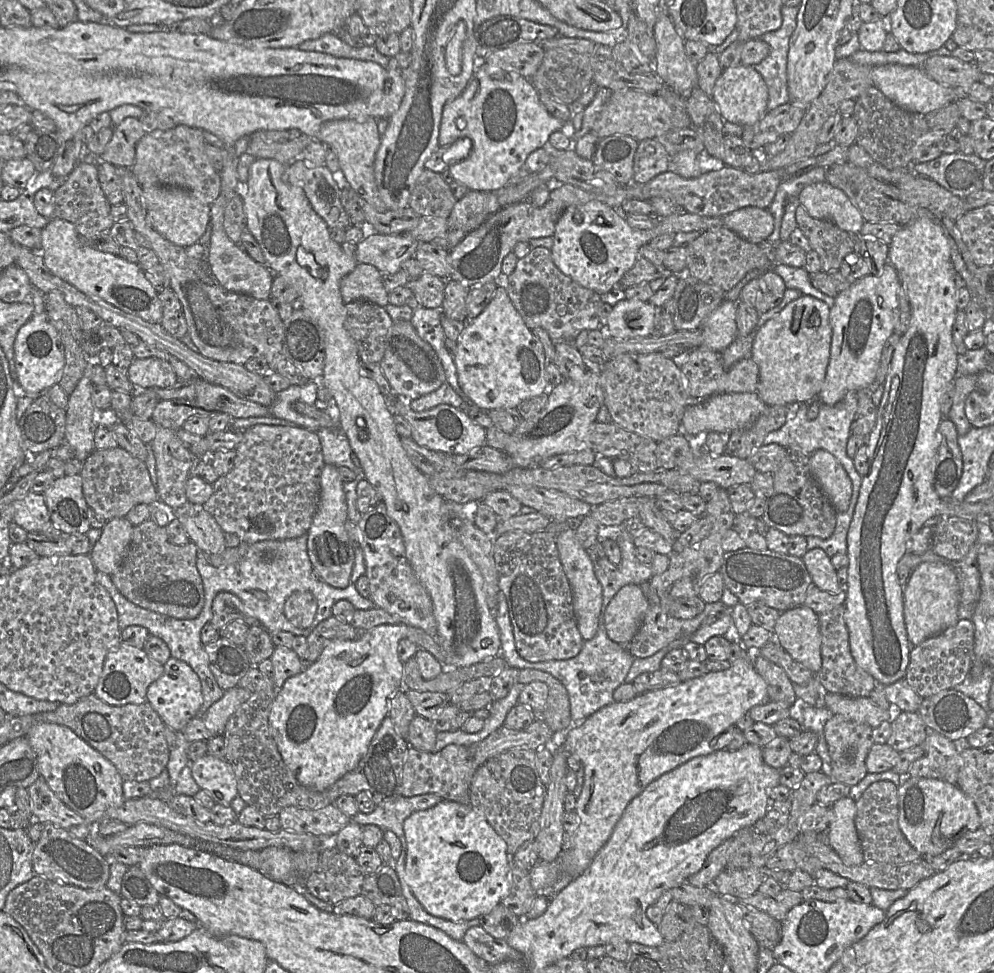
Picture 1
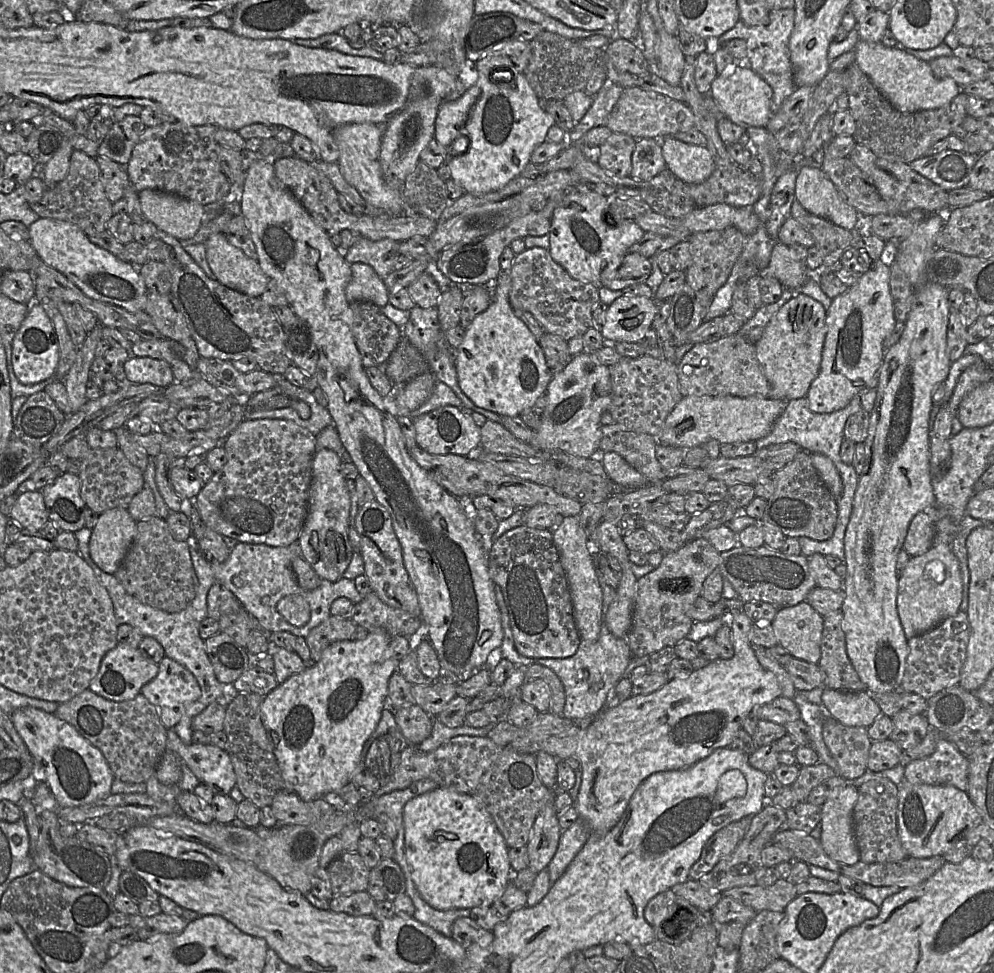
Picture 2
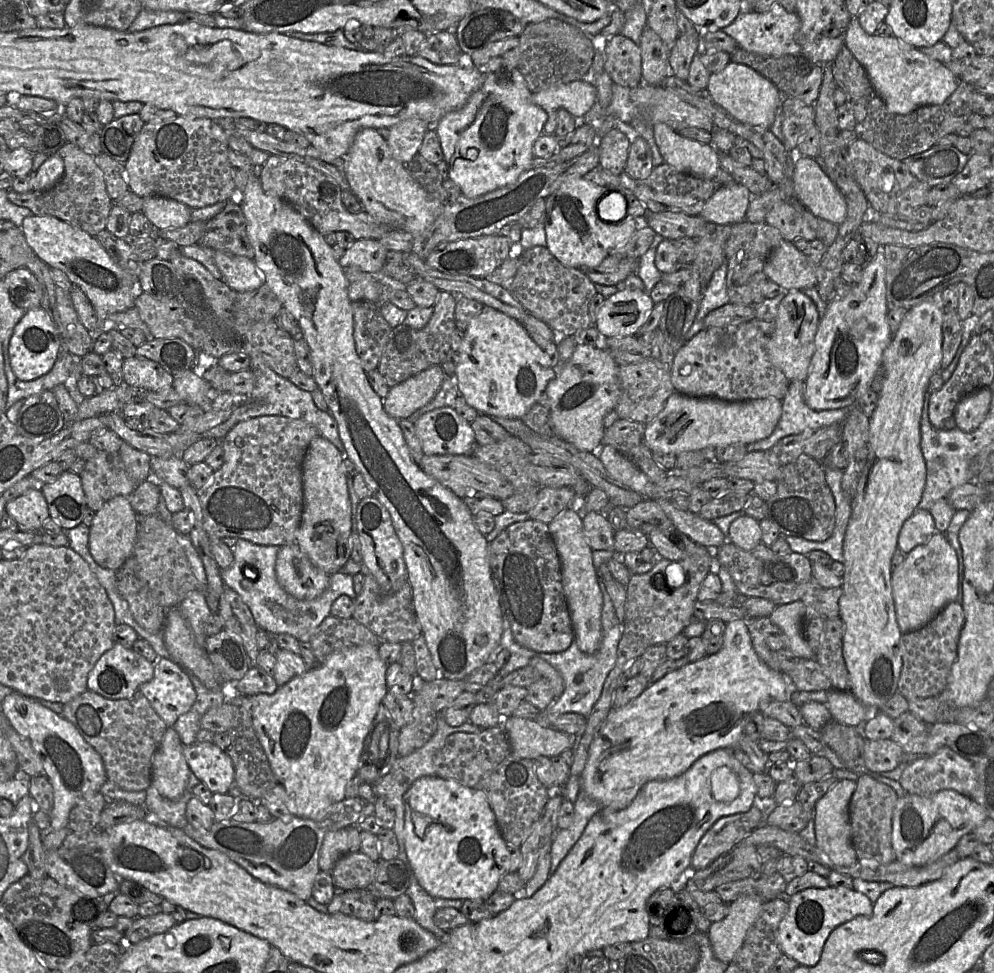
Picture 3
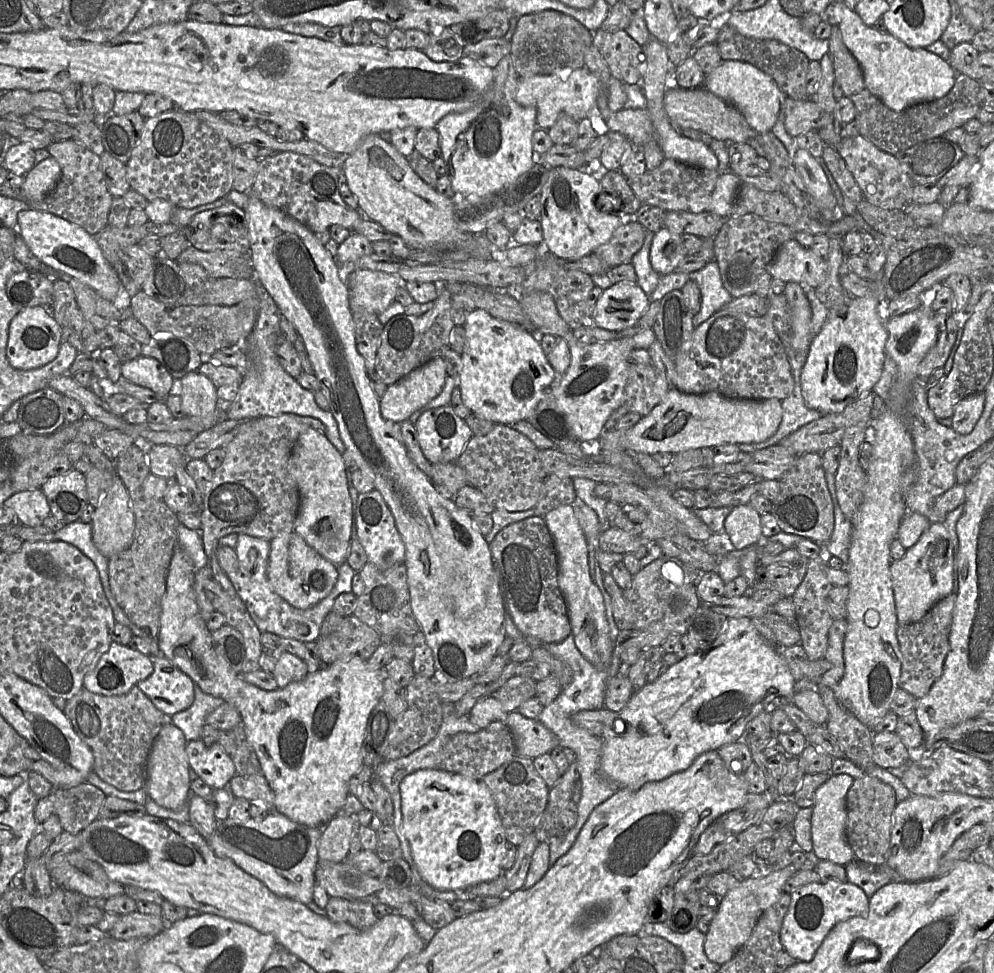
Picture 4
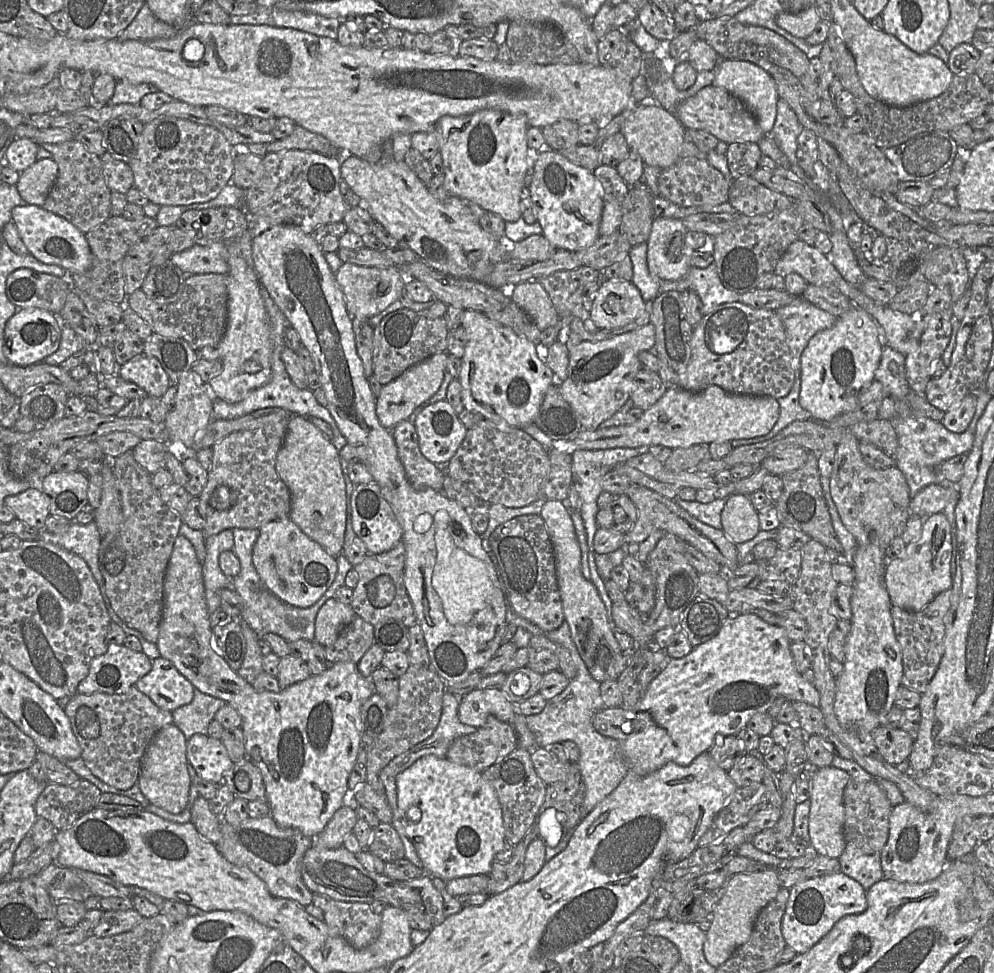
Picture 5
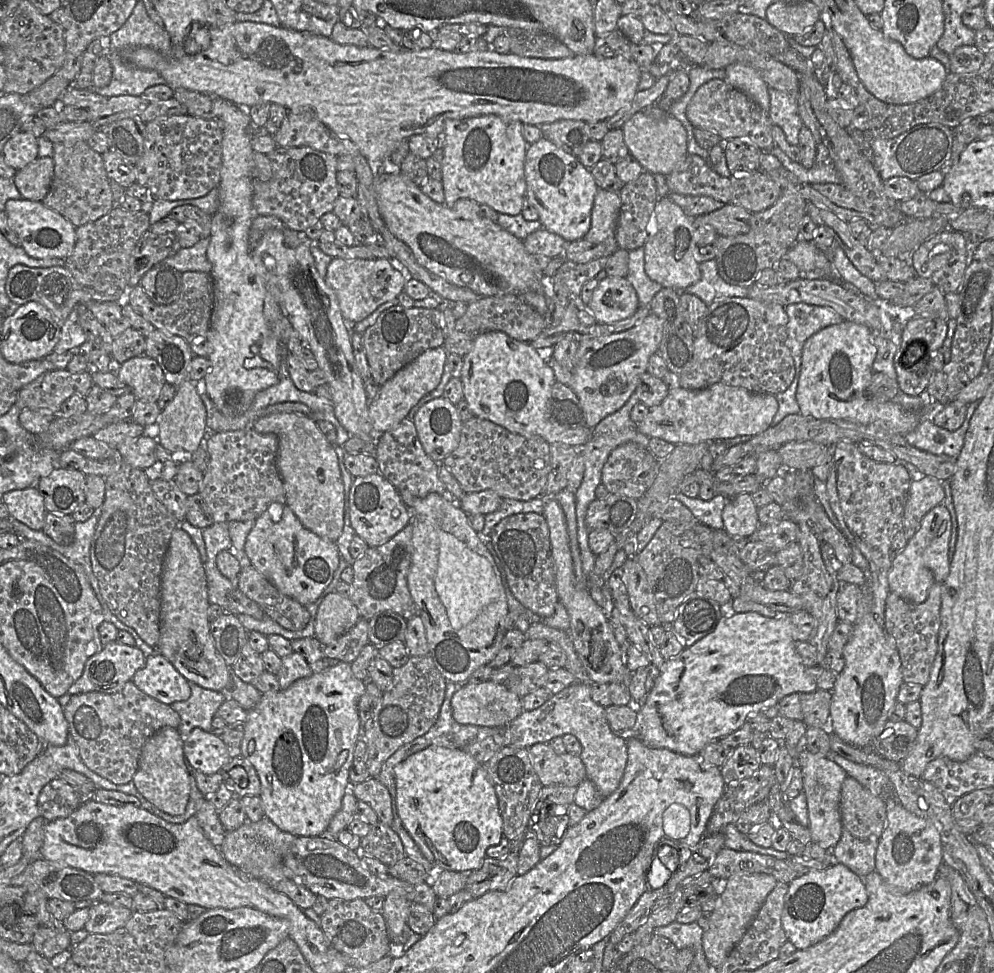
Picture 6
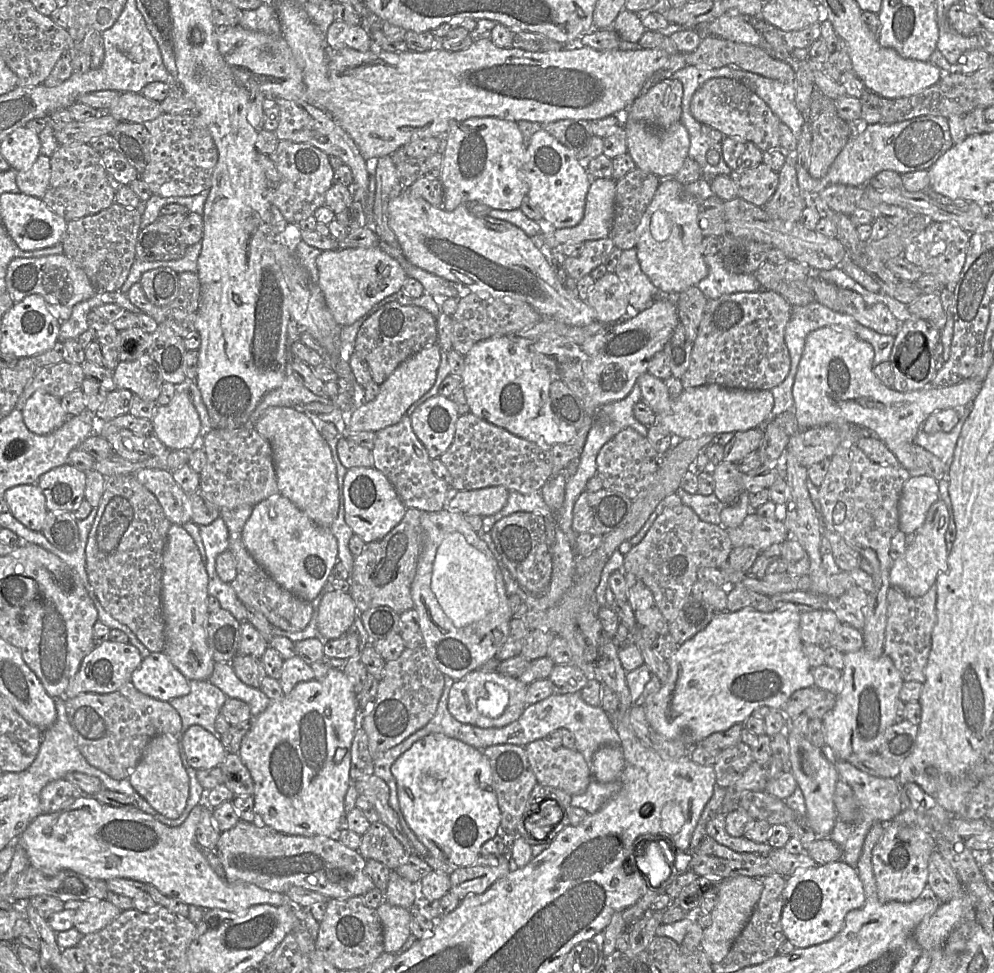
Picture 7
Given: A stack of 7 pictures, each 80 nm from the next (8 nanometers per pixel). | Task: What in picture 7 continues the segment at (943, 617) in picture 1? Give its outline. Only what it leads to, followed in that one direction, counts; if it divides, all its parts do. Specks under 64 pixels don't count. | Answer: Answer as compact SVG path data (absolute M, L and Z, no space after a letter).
M939 499L929 508L923 525L915 532L915 540L905 553L892 562L889 574L890 585L910 597L921 597L936 582L939 573L947 570L948 552L945 533L949 523L946 504Z

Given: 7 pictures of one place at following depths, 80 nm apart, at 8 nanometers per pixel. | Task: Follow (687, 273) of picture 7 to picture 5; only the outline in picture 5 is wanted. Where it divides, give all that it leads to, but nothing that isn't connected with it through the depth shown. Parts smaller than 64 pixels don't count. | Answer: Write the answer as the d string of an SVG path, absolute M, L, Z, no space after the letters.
M654 218L647 241L647 266L661 281L687 275L694 252L687 240L688 231L682 219Z

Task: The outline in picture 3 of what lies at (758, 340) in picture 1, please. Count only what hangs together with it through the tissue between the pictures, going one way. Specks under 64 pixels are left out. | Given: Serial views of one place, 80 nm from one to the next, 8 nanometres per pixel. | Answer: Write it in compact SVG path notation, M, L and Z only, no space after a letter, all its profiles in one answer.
M790 290L778 307L776 326L769 336L768 356L771 363L780 369L786 378L805 381L811 358L815 350L815 335L820 323L820 317L814 302L802 290Z

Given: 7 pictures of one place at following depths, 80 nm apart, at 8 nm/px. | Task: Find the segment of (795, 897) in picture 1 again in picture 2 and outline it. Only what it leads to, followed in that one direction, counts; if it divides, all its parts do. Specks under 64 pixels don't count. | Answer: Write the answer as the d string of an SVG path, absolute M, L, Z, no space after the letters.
M779 878L768 887L741 886L721 892L722 896L730 897L742 905L751 907L756 912L771 910L784 912L787 905L797 896L795 885L787 879Z

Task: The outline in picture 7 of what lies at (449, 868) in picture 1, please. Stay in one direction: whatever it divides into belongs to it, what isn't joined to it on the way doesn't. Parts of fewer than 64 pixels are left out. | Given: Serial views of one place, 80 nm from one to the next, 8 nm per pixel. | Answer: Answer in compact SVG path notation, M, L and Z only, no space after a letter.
M429 734L405 751L393 763L391 772L396 780L402 813L419 840L434 856L449 864L472 865L480 856L481 846L497 835L501 824L491 767L483 752L443 734Z

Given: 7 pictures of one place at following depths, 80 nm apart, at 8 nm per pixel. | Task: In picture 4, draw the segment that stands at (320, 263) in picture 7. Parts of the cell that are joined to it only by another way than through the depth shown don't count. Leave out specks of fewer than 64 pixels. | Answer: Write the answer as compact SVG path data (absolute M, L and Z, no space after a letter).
M355 269L348 277L351 312L367 311L381 314L395 300L403 282L397 276L367 269Z

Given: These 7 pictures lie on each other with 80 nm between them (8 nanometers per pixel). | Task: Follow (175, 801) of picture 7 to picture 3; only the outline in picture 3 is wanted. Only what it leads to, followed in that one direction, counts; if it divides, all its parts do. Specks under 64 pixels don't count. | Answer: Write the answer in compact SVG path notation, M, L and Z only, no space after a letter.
M168 727L153 756L151 785L167 799L180 797L187 786L190 768L182 746L179 734Z

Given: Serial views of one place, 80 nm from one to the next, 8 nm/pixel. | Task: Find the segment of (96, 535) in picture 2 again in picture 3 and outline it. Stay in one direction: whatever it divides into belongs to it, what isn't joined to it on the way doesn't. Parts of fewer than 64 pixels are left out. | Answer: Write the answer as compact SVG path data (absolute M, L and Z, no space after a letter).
M116 496L96 512L89 534L89 550L103 568L117 571L132 554L137 539L138 515L130 504L130 497Z

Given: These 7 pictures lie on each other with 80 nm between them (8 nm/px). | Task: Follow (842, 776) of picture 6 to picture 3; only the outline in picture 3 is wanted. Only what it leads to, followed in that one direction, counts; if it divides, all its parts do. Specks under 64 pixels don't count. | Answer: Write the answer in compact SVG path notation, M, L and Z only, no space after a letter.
M840 779L815 804L814 826L816 847L823 852L835 866L848 867L858 859L851 841L849 803L856 789L856 781Z

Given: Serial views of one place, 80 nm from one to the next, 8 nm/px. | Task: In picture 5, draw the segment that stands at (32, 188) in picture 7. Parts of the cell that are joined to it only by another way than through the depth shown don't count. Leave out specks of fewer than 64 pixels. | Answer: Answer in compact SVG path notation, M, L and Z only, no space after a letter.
M53 159L37 160L20 173L16 188L22 199L30 205L41 207L58 175L58 166Z

